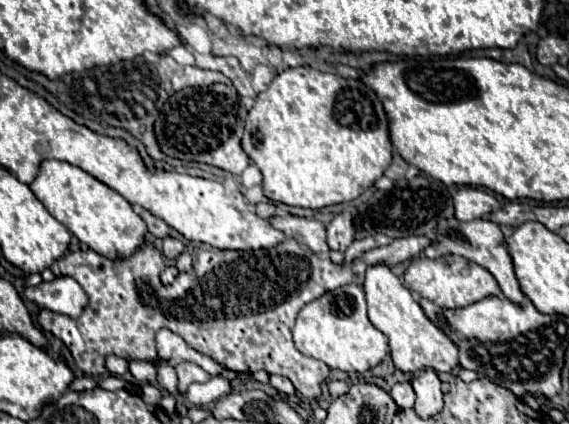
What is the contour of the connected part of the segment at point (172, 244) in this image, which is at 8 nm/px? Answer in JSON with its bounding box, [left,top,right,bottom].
[162,236,184,258]

